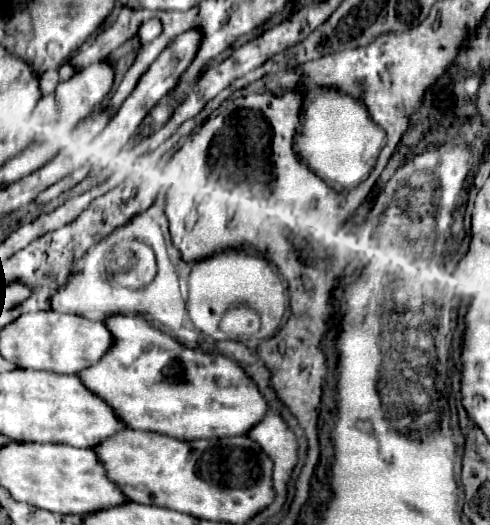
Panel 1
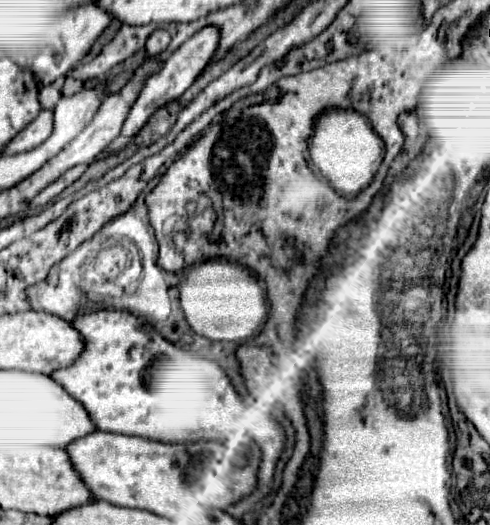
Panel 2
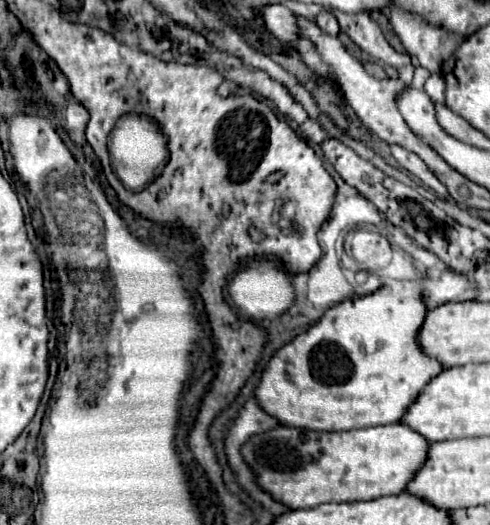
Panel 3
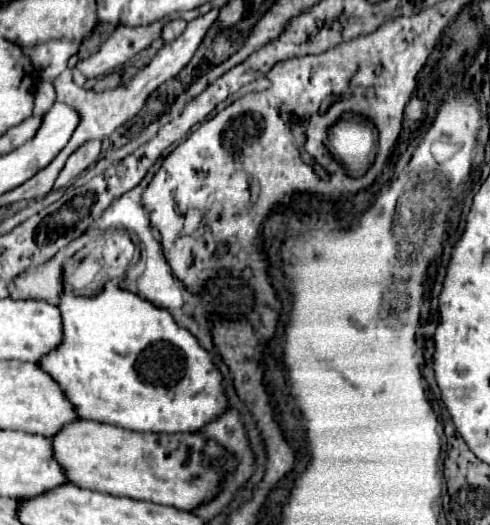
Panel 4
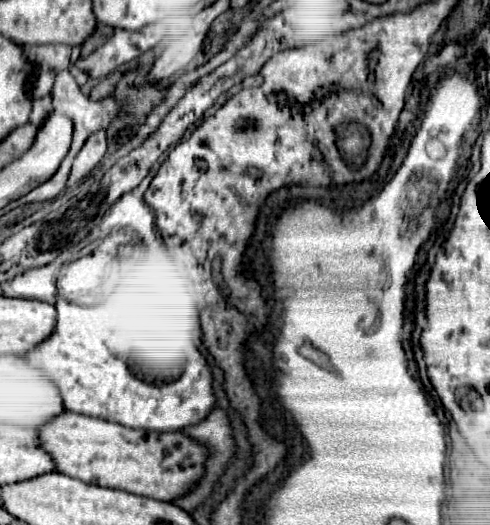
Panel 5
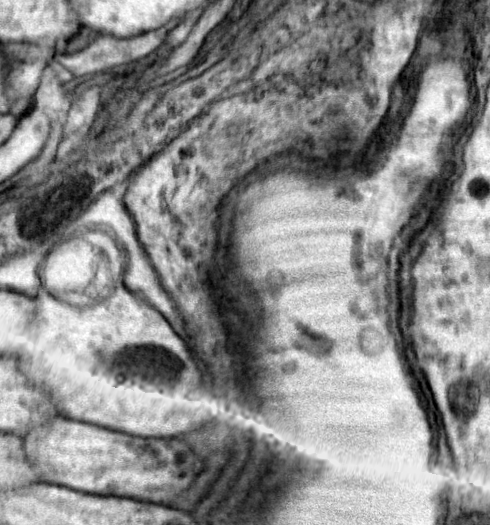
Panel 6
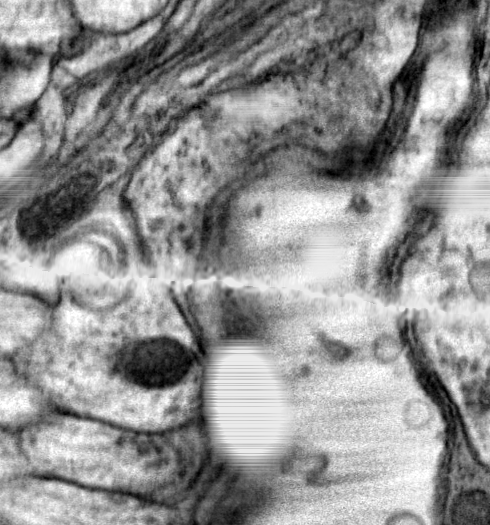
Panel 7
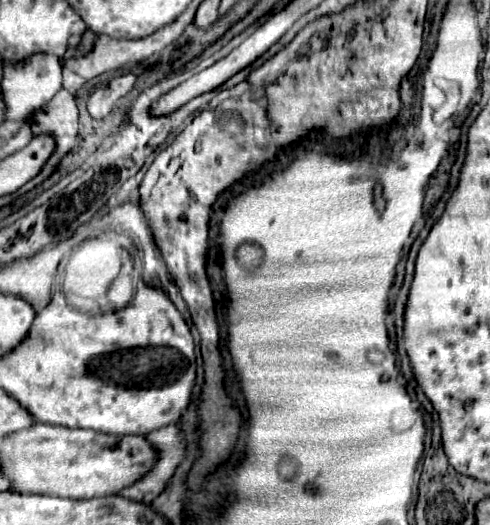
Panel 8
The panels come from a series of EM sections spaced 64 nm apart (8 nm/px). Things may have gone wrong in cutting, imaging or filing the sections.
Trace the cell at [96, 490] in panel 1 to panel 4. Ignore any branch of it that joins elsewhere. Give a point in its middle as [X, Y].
[20, 465]

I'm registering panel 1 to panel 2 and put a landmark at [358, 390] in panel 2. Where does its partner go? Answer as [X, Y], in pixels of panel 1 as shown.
[362, 402]

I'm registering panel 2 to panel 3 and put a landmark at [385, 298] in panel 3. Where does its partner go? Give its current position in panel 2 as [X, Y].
[101, 307]

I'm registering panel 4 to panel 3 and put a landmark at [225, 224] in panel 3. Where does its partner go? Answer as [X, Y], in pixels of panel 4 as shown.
[256, 222]

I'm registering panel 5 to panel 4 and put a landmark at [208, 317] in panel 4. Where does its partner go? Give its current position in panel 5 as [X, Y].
[209, 320]

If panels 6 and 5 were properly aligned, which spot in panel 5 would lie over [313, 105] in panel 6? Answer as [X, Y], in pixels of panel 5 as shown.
[325, 111]

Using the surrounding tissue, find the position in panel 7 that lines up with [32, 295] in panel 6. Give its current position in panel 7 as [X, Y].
[55, 301]

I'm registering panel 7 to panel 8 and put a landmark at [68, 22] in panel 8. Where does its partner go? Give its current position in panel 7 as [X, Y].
[60, 21]

